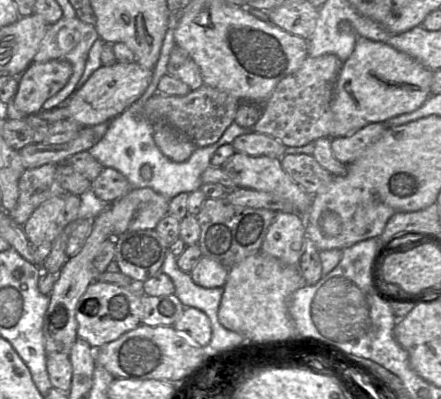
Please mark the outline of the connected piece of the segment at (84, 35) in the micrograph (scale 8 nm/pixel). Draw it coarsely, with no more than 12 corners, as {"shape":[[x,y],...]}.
{"shape":[[62,16],[48,27],[33,62],[68,61],[67,84],[42,106],[49,111],[74,90],[95,26]]}

